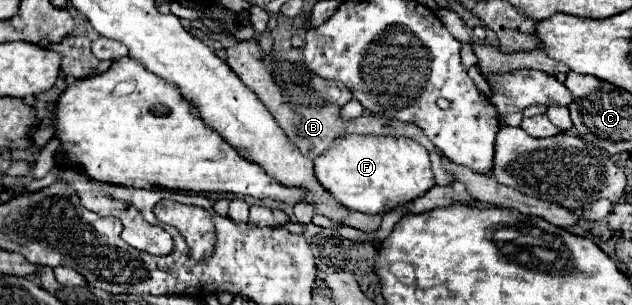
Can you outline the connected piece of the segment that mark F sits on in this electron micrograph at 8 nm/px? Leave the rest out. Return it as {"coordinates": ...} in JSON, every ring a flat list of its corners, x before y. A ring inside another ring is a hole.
{"coordinates":[[358,134,344,136,342,140,330,144,330,148,322,152,318,160,314,160,314,174,338,204,362,214,386,214,398,204,424,196,436,184,434,174,430,170,428,150,410,138,394,138,394,136,358,136]]}

